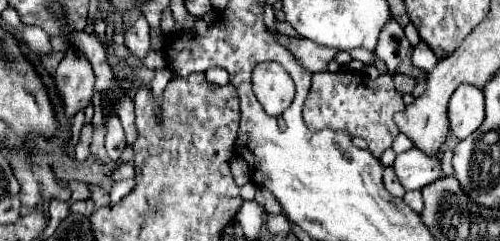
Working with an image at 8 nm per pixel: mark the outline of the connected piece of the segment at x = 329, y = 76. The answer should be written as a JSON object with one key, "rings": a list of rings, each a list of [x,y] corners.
{"rings":[[[320,71],[312,75],[312,87],[304,103],[304,123],[310,129],[336,129],[346,131],[350,137],[360,137],[368,151],[380,159],[380,155],[392,145],[398,129],[394,125],[394,113],[404,109],[402,95],[394,89],[392,77],[382,75],[370,79],[364,71]]]}

